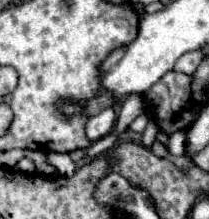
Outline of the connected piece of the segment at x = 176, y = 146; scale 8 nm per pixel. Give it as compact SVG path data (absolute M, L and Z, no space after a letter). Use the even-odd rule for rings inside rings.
M177 131L175 135L169 137L167 151L169 153L183 153L183 143L185 143L185 133L183 131Z

